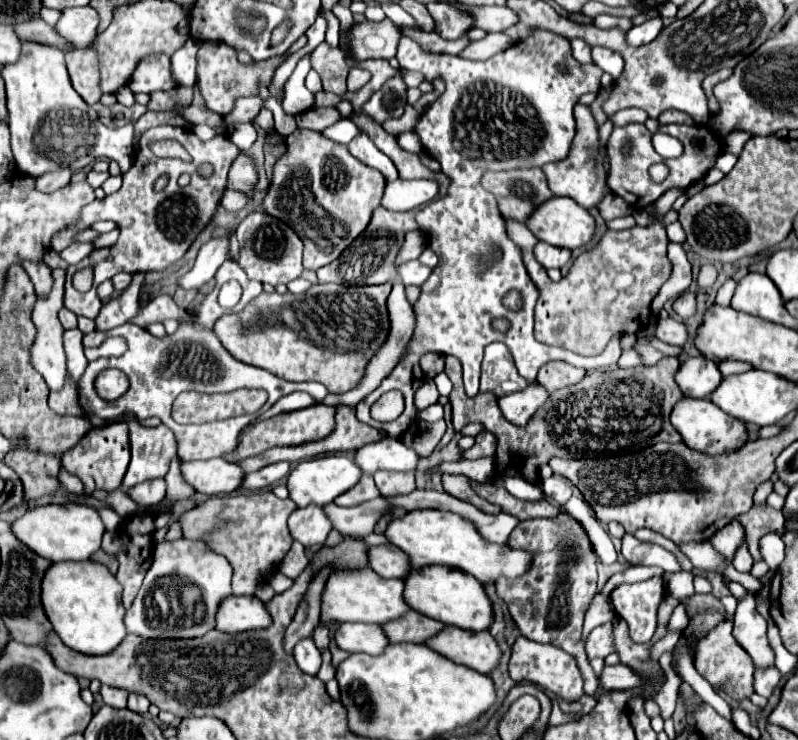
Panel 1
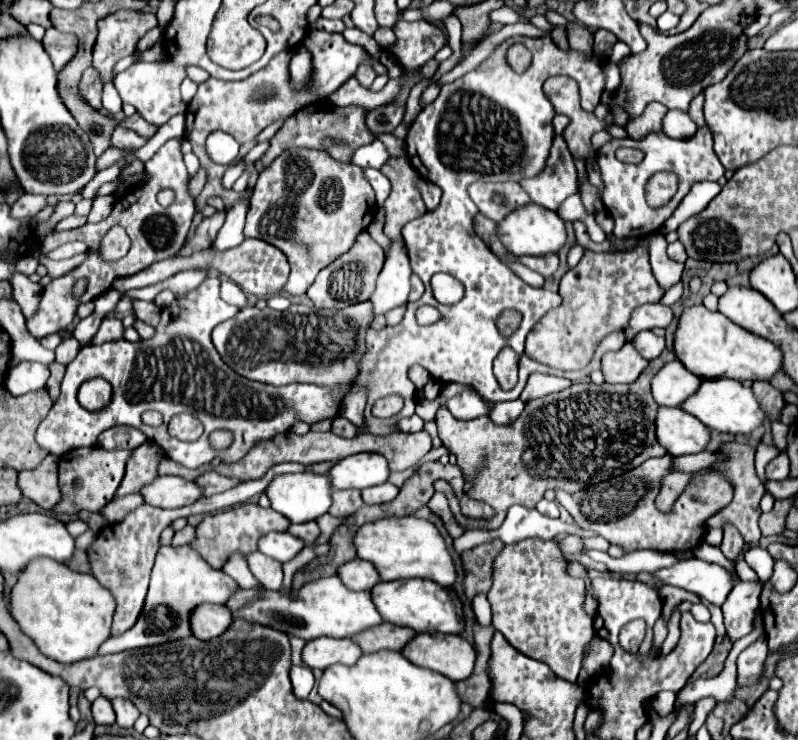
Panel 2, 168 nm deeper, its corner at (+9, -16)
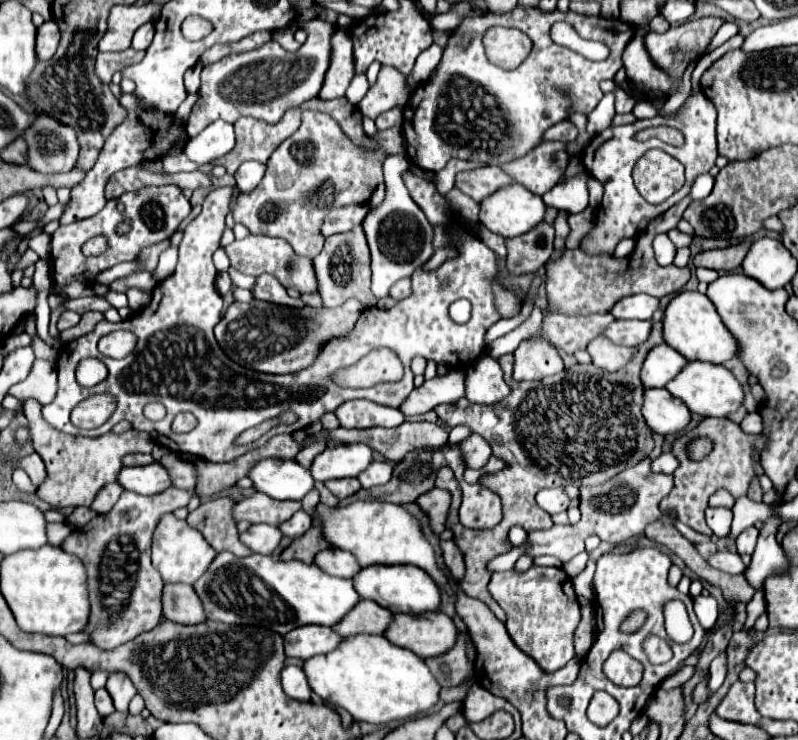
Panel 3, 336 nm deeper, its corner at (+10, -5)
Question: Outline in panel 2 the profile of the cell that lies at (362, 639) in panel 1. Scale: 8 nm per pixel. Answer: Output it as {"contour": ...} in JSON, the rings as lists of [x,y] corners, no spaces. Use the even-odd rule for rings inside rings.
{"contour":[[[317,638],[309,640],[303,648],[303,664],[311,670],[325,670],[331,664],[355,664],[361,658],[361,650],[353,640],[333,640],[333,638]]]}

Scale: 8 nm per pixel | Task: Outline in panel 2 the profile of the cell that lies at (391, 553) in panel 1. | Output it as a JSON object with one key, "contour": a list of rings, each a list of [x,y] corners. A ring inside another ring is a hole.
{"contour":[[[349,560],[337,568],[337,576],[341,582],[351,590],[371,590],[381,578],[377,576],[377,570],[367,560]]]}

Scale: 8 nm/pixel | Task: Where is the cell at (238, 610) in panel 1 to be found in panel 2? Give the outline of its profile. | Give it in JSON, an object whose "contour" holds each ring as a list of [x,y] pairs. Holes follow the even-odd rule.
{"contour":[[[199,604],[191,610],[189,616],[191,632],[199,640],[211,640],[219,636],[221,632],[225,632],[225,628],[229,628],[231,622],[231,612],[221,604]]]}

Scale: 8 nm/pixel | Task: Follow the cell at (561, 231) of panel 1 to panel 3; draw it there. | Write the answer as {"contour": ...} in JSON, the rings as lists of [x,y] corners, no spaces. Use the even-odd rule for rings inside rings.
{"contour":[[[514,183],[480,203],[480,223],[506,239],[528,233],[544,221],[546,203],[540,195]]]}

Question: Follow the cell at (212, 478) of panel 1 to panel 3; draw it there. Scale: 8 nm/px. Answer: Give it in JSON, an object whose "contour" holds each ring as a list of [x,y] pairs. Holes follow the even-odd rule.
{"contour":[[[150,463],[142,467],[124,467],[118,473],[118,481],[120,485],[124,485],[124,489],[134,491],[138,495],[156,495],[172,487],[168,471],[162,467],[162,463]]]}

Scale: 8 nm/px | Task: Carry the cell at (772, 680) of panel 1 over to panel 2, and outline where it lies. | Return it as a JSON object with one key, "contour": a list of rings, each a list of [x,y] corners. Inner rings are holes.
{"contour":[[[763,634],[739,654],[739,658],[737,658],[737,674],[739,674],[737,682],[753,684],[755,680],[759,680],[767,652],[769,652],[767,650],[767,638]]]}

